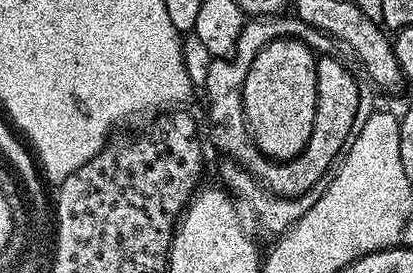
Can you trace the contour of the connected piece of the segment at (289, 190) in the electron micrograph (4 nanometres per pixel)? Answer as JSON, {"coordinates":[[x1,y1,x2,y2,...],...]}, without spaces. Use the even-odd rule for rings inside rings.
{"coordinates":[[245,22,234,54,231,57,213,58,208,72,204,75,204,91,208,94,208,119,212,122,213,145,222,154,229,155,232,159,241,159,245,169,254,178,261,179,276,195,263,191,242,168,235,167,232,163,222,164,220,175,225,179,223,182,238,196,239,202,248,203,249,209,256,214,257,221,273,237,279,237,290,230,300,220,302,213,306,213,306,209,310,209,310,205,318,201,318,197,322,197,326,189,330,189,330,181,334,181,336,176,334,164,343,156,357,126,360,87,356,84,355,77,338,60,336,57,324,57,317,62,316,112,310,141,303,153,283,161,270,159,260,152,252,139,251,131,248,130,248,123,244,120,244,82,246,73,250,73,250,65,254,61,250,24]]}

